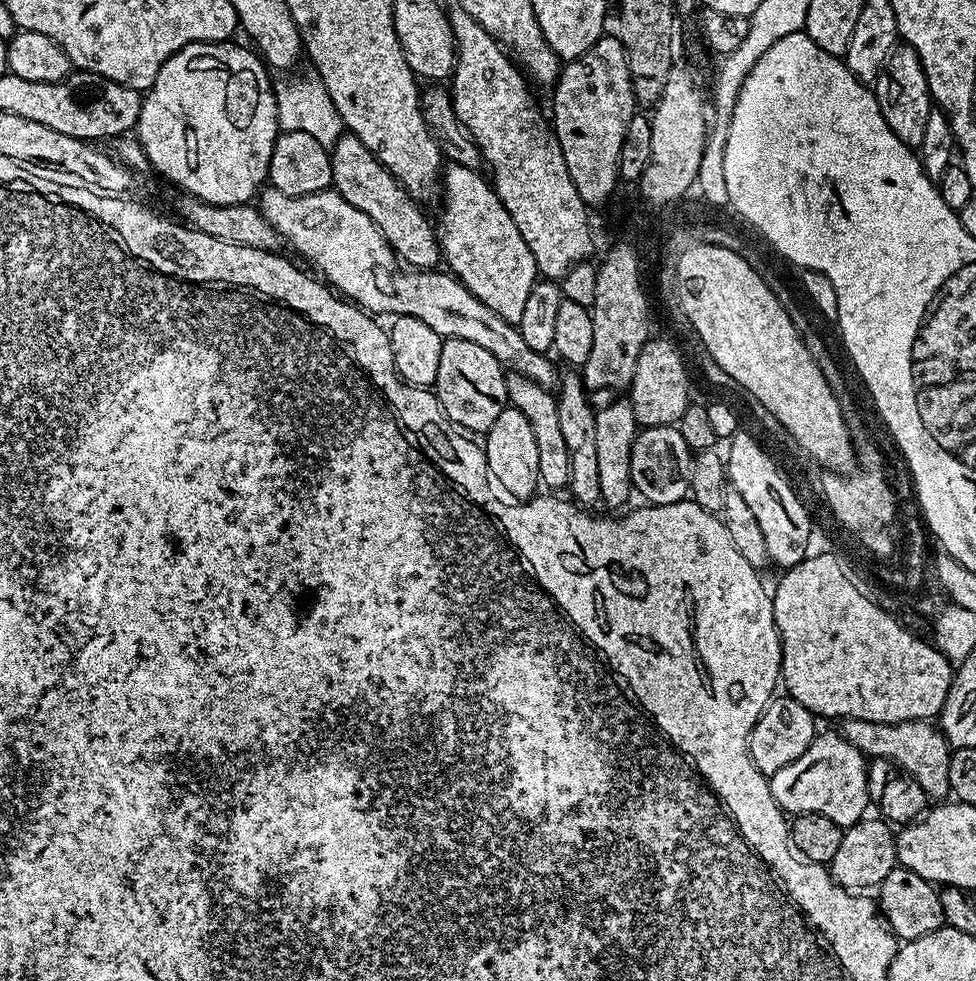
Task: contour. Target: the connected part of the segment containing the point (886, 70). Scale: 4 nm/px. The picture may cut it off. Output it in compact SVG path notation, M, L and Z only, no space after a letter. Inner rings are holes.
M898 46L892 51L875 78L874 91L882 110L882 118L886 118L886 126L890 126L890 130L894 130L894 134L898 134L901 142L909 148L919 149L922 134L926 131L926 121L930 118L934 105L928 92L922 62L913 48Z

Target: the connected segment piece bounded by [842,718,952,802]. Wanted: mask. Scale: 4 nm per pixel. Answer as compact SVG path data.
M862 718L845 720L842 735L850 746L854 746L864 757L892 760L900 768L905 768L922 786L922 790L933 801L940 802L949 795L950 758L952 757L948 742L935 723L927 720L911 720L897 724L866 722Z

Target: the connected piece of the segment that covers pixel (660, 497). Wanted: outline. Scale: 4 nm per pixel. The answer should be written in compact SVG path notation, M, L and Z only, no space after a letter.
M667 424L653 428L641 427L630 450L630 478L633 489L645 496L648 504L669 504L685 499L690 489L688 479L693 453L679 427Z

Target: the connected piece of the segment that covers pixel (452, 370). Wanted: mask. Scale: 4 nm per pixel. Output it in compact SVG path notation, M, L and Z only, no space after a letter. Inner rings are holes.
M443 341L434 391L449 420L468 434L487 434L490 426L494 426L494 418L498 418L508 404L505 369L498 358L494 358L490 350L482 350L478 342Z

